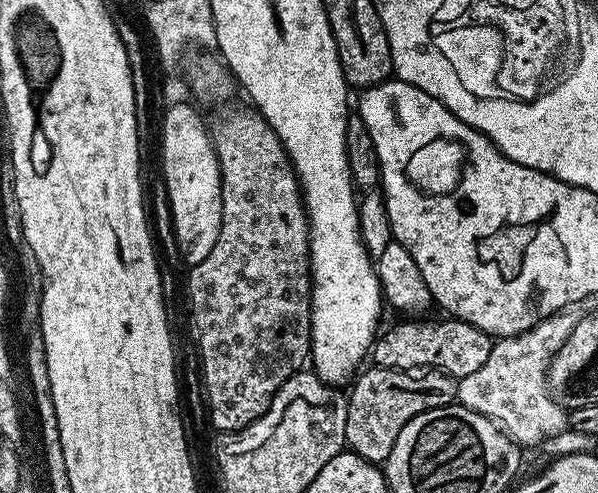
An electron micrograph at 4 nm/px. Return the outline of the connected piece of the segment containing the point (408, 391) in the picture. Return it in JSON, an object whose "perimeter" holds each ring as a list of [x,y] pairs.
{"perimeter":[[[383,366],[370,369],[364,369],[354,379],[355,387],[349,390],[345,436],[350,453],[361,455],[366,462],[383,464],[389,452],[393,452],[393,444],[397,444],[401,428],[421,412],[452,405],[459,393],[459,383],[444,370],[428,368],[408,372],[386,370]]]}

